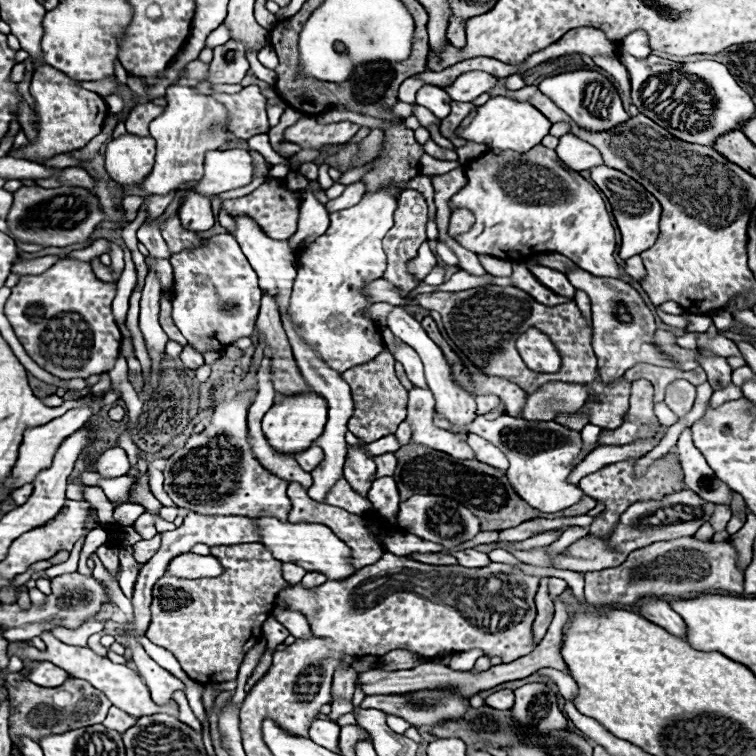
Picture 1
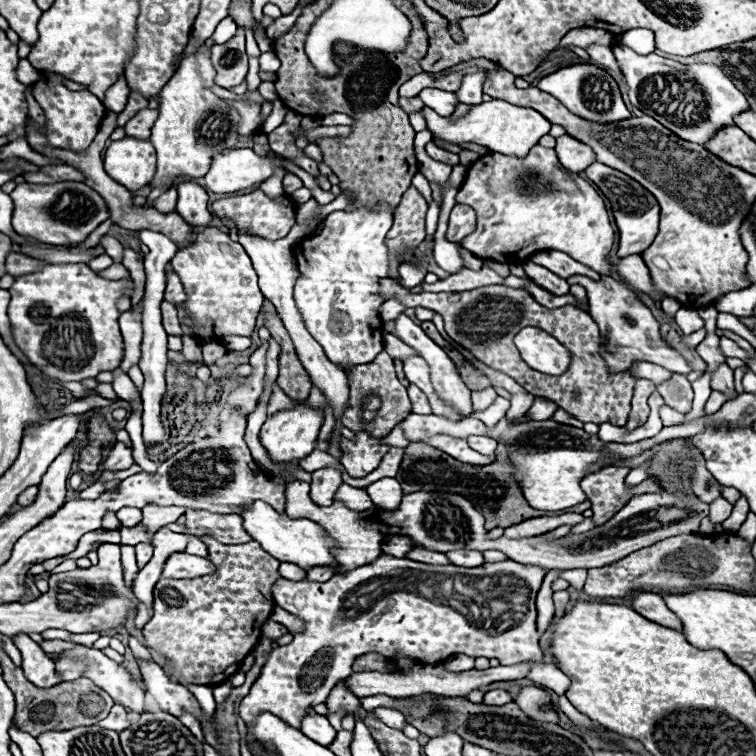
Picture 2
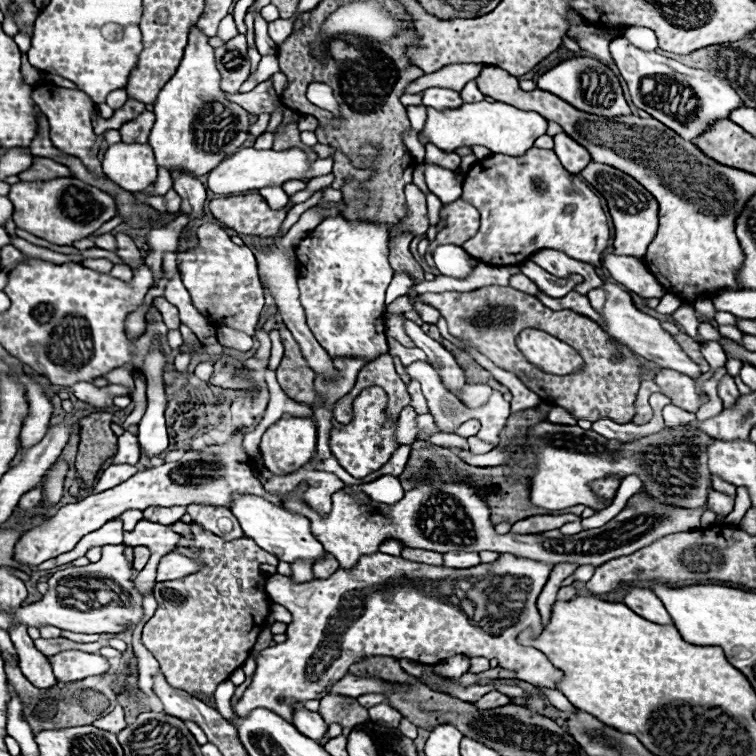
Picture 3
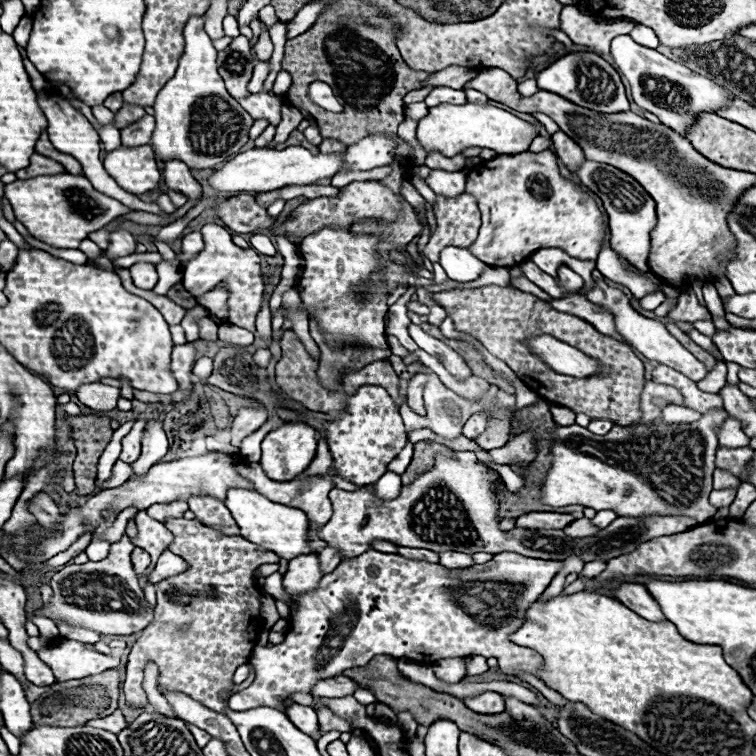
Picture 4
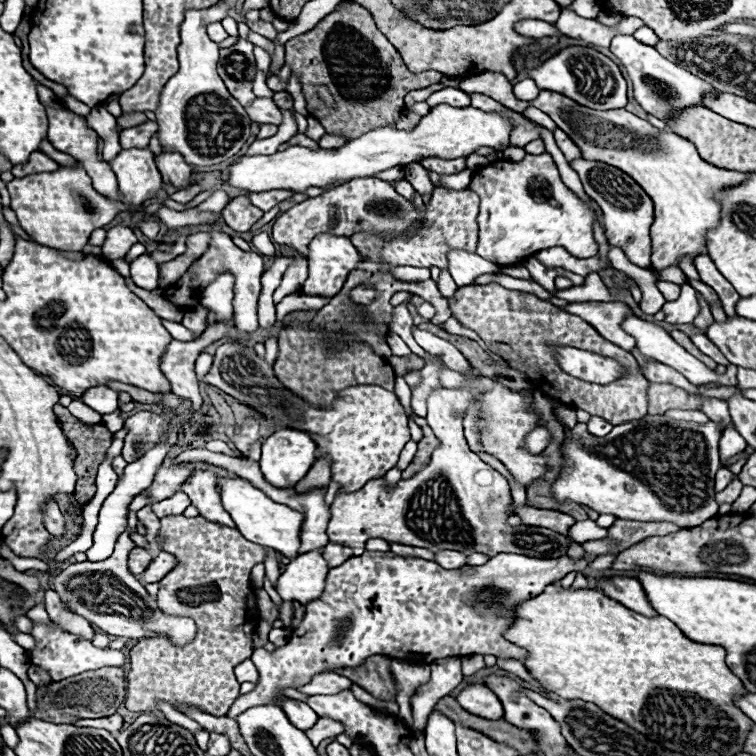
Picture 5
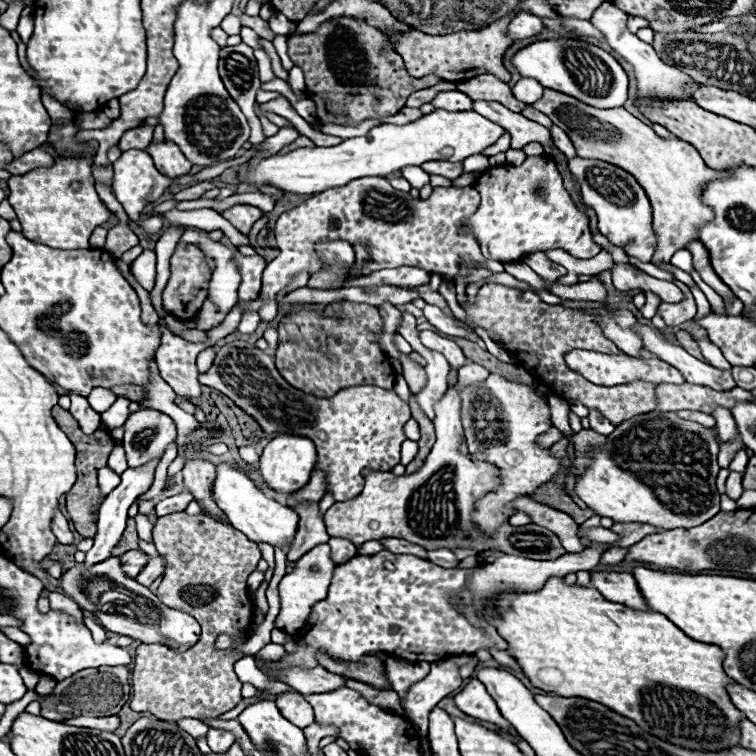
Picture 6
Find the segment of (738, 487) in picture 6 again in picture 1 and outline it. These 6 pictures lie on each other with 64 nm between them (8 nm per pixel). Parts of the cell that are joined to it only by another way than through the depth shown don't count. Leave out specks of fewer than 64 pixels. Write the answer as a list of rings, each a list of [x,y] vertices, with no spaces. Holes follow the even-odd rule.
[[[716,504],[714,506],[714,514],[710,516],[710,524],[712,524],[712,528],[718,532],[718,530],[724,530],[726,528],[726,522],[730,520],[730,506],[726,506],[726,504]]]

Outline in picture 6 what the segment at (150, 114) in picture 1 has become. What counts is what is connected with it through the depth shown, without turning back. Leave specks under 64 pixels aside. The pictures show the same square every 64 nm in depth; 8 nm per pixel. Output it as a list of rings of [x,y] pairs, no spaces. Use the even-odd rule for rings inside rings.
[[[140,126],[140,128],[132,128],[128,132],[124,132],[118,148],[124,152],[124,150],[146,150],[148,144],[152,142],[152,126]]]

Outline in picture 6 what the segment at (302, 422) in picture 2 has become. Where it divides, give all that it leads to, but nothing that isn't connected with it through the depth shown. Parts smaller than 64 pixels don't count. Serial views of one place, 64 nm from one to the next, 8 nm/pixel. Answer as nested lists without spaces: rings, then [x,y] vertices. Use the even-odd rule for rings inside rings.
[[[278,434],[270,444],[264,448],[264,454],[260,456],[260,474],[264,484],[274,490],[274,492],[284,492],[284,494],[294,494],[300,488],[304,488],[310,480],[310,474],[316,464],[316,448],[312,440],[304,436],[292,436],[292,434]]]

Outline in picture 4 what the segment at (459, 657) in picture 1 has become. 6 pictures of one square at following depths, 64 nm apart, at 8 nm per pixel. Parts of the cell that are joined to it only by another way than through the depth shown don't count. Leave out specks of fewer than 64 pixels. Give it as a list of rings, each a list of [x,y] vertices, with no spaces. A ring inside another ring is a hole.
[[[452,658],[452,660],[440,660],[434,666],[434,674],[438,680],[446,684],[458,684],[466,676],[464,658]]]

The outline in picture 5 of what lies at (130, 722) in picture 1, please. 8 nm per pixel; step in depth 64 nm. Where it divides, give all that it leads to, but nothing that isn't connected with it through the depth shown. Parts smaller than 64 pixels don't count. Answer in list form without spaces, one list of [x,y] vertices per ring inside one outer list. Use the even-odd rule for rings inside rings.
[[[112,714],[108,718],[84,718],[84,720],[76,720],[76,726],[88,726],[88,728],[100,728],[100,730],[108,730],[108,732],[116,732],[122,728],[122,716],[120,714]]]

